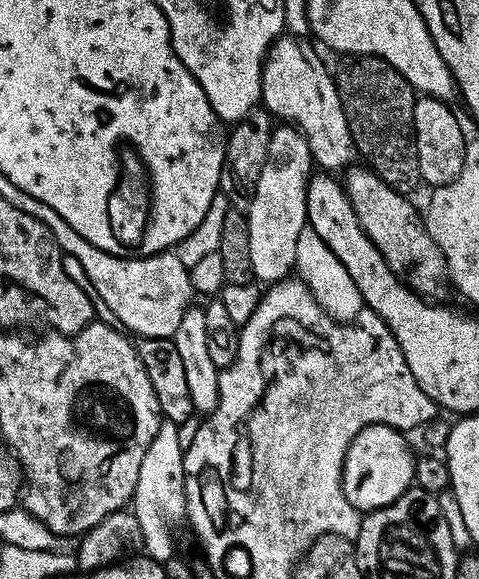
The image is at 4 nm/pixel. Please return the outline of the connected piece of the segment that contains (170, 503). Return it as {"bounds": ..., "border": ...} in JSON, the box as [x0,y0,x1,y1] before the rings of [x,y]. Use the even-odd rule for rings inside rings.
{"bounds":[130,419,185,561],"border":[[[161,419],[158,434],[154,434],[154,442],[146,450],[146,458],[142,458],[142,466],[138,470],[138,482],[130,501],[130,511],[138,518],[138,526],[142,526],[144,539],[143,555],[149,560],[165,561],[173,559],[176,540],[172,537],[172,528],[168,523],[185,515],[184,507],[184,451],[178,442],[179,425]]]}

